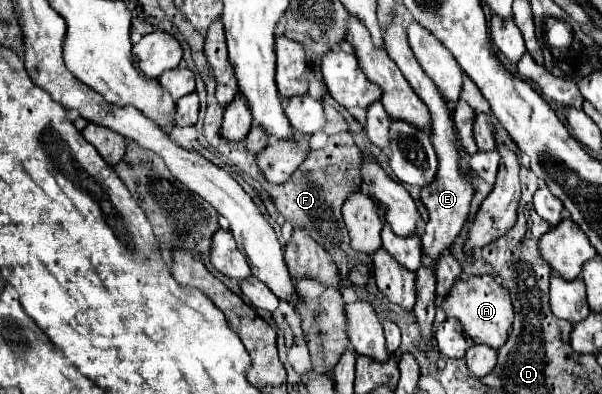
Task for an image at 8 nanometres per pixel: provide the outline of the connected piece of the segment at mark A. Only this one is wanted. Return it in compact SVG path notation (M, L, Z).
M493 276L457 278L457 286L449 290L449 298L445 298L441 306L447 316L457 318L463 324L465 332L475 344L485 344L495 350L505 344L509 328L513 324L513 304L509 292L501 284L497 284Z

